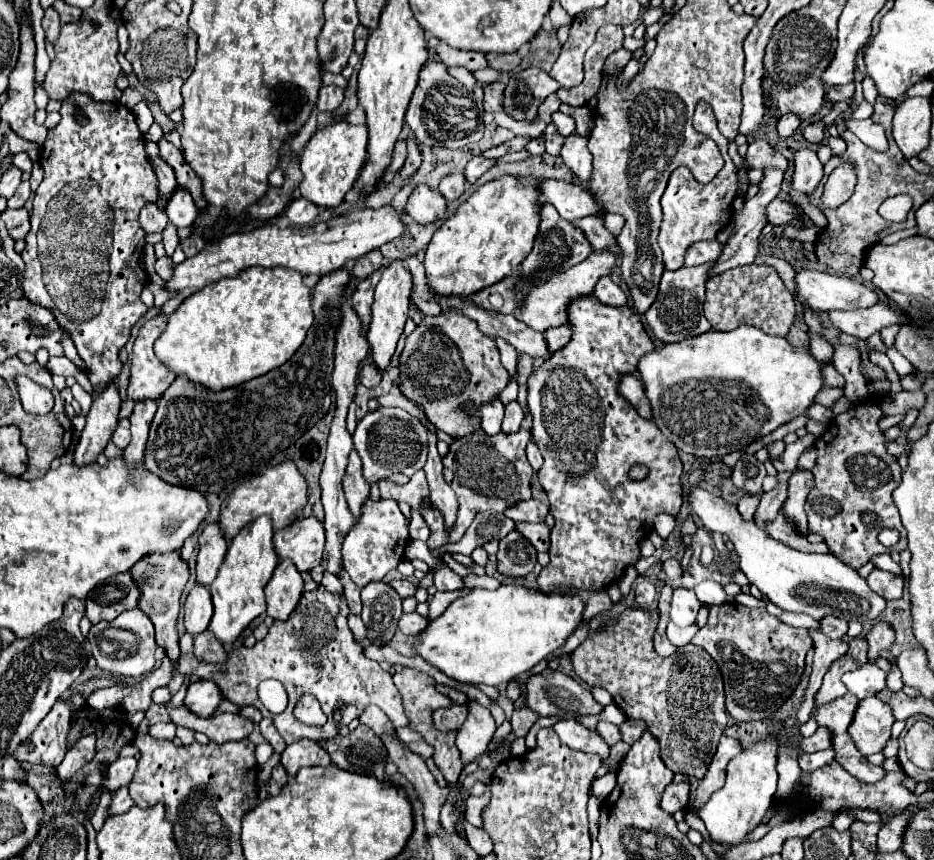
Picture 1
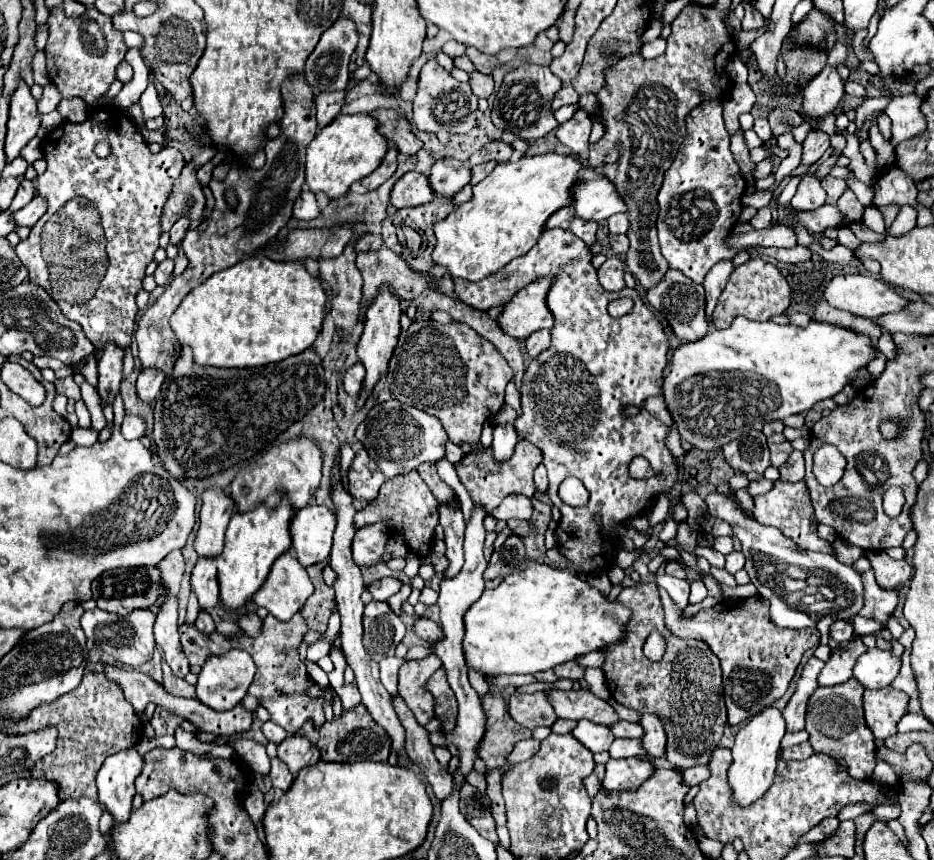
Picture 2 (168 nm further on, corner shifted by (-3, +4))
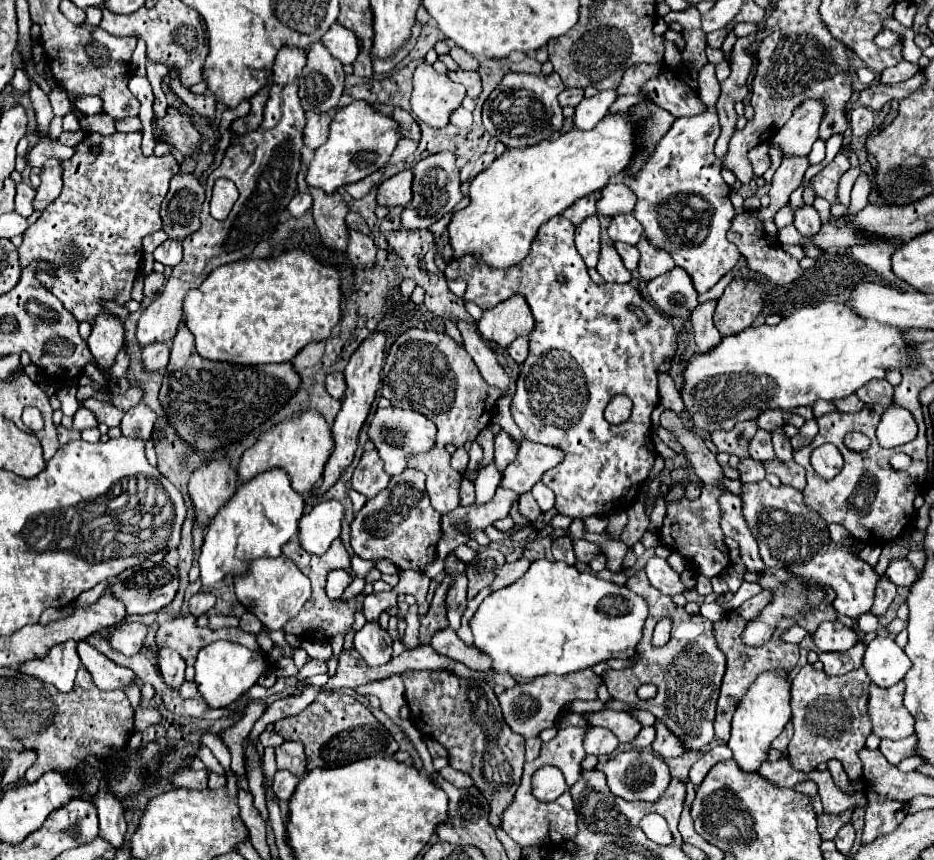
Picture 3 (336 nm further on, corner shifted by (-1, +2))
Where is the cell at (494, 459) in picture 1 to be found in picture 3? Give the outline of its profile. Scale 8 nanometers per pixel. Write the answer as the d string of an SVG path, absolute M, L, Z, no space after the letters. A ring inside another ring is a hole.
M521 441L517 459L511 465L507 465L501 485L517 493L531 491L531 487L541 481L545 471L559 465L561 459L563 451L557 447L539 445L533 441Z

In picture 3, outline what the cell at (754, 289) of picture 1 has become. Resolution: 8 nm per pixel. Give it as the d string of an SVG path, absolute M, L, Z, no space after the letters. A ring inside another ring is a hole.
M733 279L717 299L715 327L721 335L735 335L753 323L763 311L765 291L751 279Z

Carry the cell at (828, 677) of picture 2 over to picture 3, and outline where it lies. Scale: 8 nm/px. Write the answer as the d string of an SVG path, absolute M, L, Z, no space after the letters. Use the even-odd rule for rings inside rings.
M857 643L853 649L843 653L819 653L819 661L825 665L827 675L845 675L863 663L865 645Z

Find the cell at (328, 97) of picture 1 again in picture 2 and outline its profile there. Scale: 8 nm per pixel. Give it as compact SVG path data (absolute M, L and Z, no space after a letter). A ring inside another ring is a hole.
M335 91L335 93L319 93L315 99L315 107L317 107L317 121L319 127L325 127L327 123L331 123L335 119L335 115L341 111L343 103L345 103L345 91Z

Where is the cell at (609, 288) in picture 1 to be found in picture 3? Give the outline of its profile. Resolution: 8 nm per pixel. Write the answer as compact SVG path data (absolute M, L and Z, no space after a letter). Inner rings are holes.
M601 243L597 271L607 283L629 283L631 281L631 273L625 269L619 253L609 243Z

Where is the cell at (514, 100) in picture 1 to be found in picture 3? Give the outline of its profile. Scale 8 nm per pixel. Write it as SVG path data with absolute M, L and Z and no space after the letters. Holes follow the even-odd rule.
M507 73L483 105L483 127L505 147L527 147L541 139L549 139L563 127L563 113L557 101L563 89L565 85L555 73L539 77L529 73Z

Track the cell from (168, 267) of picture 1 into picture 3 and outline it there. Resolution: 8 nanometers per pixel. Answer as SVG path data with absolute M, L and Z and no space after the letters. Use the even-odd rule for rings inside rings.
M151 273L151 275L147 275L147 277L145 277L145 287L143 287L145 297L153 299L153 297L155 297L155 295L161 291L163 283L165 283L163 273Z

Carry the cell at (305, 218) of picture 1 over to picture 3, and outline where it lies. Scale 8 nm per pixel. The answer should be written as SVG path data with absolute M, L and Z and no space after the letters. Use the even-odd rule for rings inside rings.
M297 193L289 203L289 211L295 217L301 217L307 209L311 209L311 195L309 193Z

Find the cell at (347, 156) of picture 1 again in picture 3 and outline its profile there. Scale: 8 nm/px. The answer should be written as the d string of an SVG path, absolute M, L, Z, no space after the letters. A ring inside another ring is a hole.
M353 101L351 105L341 107L335 113L327 143L315 151L309 163L307 183L311 187L321 187L325 193L333 193L343 185L355 183L379 171L389 161L399 139L399 125L391 115L377 111L373 105L365 101Z

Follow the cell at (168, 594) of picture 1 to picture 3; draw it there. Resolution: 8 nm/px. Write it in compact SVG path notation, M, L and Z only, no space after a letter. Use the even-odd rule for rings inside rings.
M161 651L157 667L159 667L159 673L161 673L163 681L167 683L167 687L179 689L183 685L183 681L185 681L185 661L181 659L181 655Z

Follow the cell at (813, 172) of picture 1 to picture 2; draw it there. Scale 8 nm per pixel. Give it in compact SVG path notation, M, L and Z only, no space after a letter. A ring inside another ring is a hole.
M811 171L801 175L801 183L799 183L799 189L795 193L795 197L791 199L791 205L795 209L817 209L819 205L825 203L825 189L821 187L821 179L817 179Z

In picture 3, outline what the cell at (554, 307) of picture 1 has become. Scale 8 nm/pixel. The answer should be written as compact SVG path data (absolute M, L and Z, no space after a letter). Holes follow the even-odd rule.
M515 295L497 307L483 311L481 319L477 321L477 331L485 341L499 347L509 347L517 337L529 335L533 325L535 321L529 305L525 305L521 295Z

